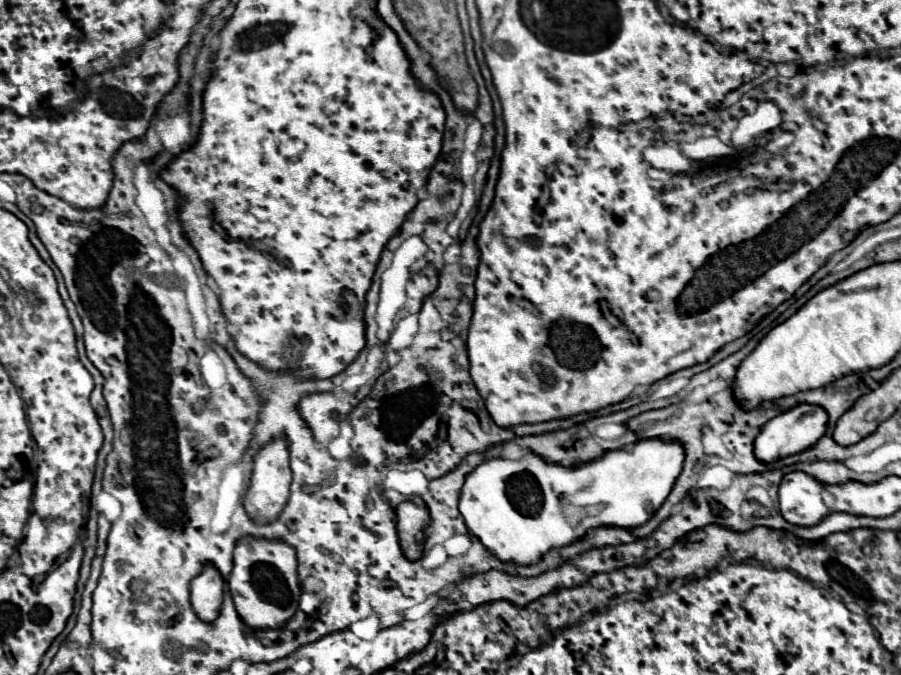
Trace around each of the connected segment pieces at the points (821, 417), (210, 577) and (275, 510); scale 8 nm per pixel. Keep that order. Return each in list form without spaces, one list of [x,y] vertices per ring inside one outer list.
[[[800,404],[800,406],[796,406],[796,408],[788,410],[788,412],[782,412],[780,416],[776,416],[770,422],[764,424],[762,432],[754,440],[754,456],[762,464],[772,464],[772,462],[776,462],[780,458],[800,454],[800,452],[812,448],[824,436],[826,422],[828,422],[826,412],[822,408],[810,406],[810,404]]]
[[[206,566],[204,572],[190,582],[190,604],[194,614],[202,622],[210,624],[218,618],[222,606],[222,592],[224,580],[218,570],[210,566]]]
[[[274,440],[266,448],[258,452],[254,458],[254,472],[252,472],[252,484],[244,496],[244,508],[248,516],[254,522],[260,522],[260,526],[274,522],[280,512],[284,510],[288,496],[290,496],[290,482],[292,482],[292,472],[288,466],[288,448],[284,440]]]

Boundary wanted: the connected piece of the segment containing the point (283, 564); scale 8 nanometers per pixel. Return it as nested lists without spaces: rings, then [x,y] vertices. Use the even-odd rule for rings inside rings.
[[[244,538],[234,550],[234,568],[228,578],[230,594],[242,622],[252,630],[278,630],[298,610],[300,582],[296,576],[294,548],[280,540],[252,540]]]

